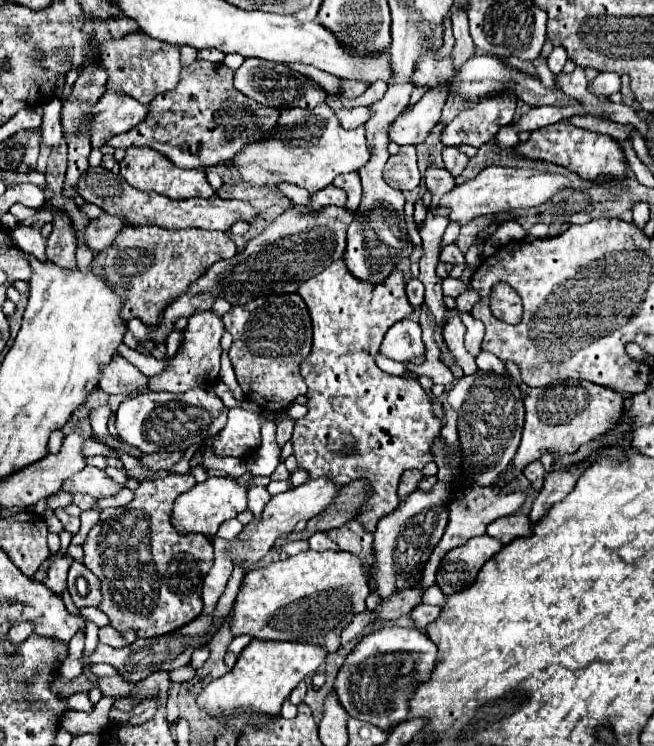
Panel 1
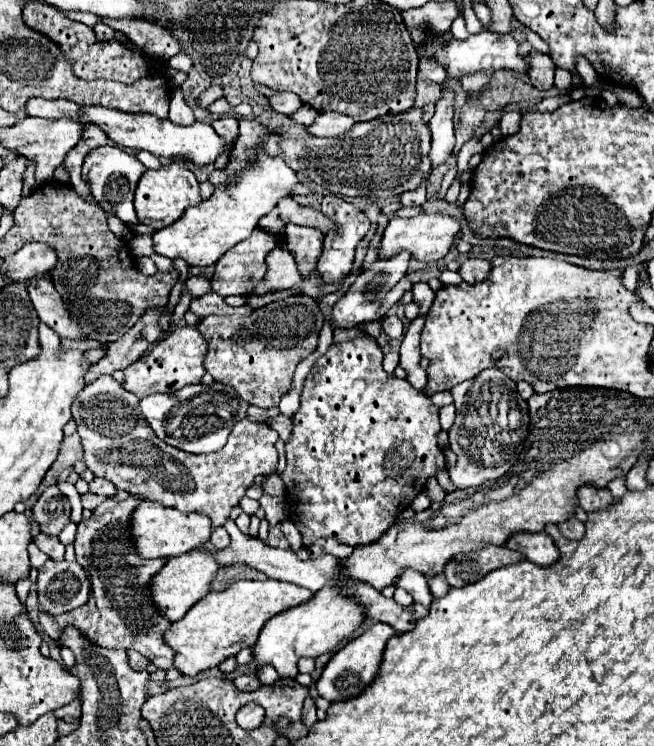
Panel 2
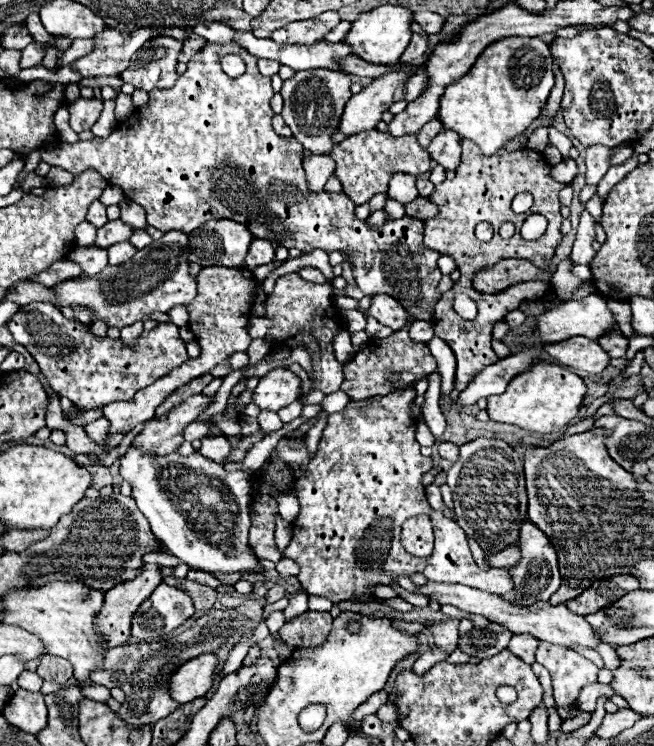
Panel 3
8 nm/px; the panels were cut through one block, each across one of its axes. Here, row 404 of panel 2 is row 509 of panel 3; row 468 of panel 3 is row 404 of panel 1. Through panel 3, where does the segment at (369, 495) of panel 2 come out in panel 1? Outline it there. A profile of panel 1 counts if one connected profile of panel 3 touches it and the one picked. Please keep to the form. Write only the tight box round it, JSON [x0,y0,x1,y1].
[294,260,440,532]

